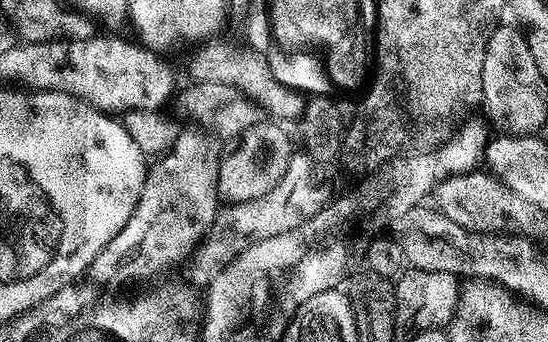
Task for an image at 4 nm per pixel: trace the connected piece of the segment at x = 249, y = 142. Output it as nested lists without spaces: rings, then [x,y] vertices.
[[[259,121],[236,140],[234,147],[237,148],[234,151],[226,150],[222,154],[217,193],[226,204],[248,201],[270,192],[287,173],[288,161],[294,154],[295,147],[289,144],[289,135],[281,127],[284,126],[277,121]]]

